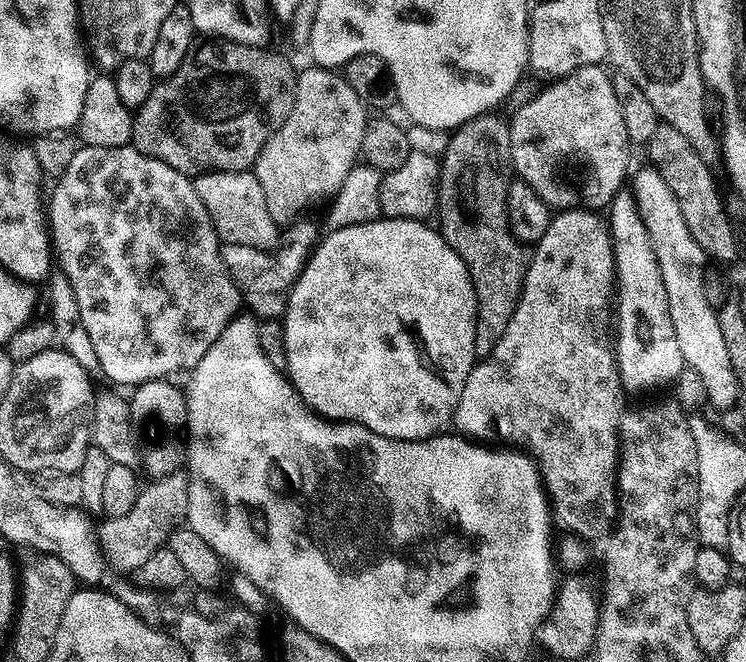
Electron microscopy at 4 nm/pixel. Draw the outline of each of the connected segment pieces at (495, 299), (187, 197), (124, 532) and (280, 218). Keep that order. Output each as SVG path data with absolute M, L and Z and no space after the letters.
M496 114L475 116L455 129L448 137L448 145L440 160L440 199L438 201L438 231L462 258L470 274L476 295L474 322L474 350L477 357L491 354L498 346L498 338L506 334L510 318L524 289L526 252L512 235L508 224L506 184L491 176L492 160L511 161L509 125Z
M81 146L74 154L70 166L66 166L66 174L55 181L52 188L52 201L46 204L46 223L50 233L50 248L58 261L59 271L66 274L70 286L74 290L74 298L78 298L78 310L82 310L82 322L86 325L86 334L90 334L90 343L94 346L94 354L98 354L99 371L104 372L108 380L116 384L135 386L151 380L162 380L175 377L175 372L191 370L197 362L218 342L218 338L226 330L230 321L235 320L241 311L242 293L224 269L220 253L215 247L200 248L188 256L188 224L211 225L212 219L202 206L202 198L198 198L196 185L189 177L178 170L166 166L166 162L158 162L131 146L122 148L89 148Z
M177 470L153 479L152 484L145 483L141 487L138 498L134 498L134 506L122 518L107 518L104 525L99 525L100 553L104 556L104 563L116 572L130 574L150 554L165 547L168 537L177 527L185 523L188 514L188 477L183 471Z
M308 66L305 72L297 75L294 106L286 122L282 122L279 130L264 143L254 165L262 195L266 198L266 210L270 210L270 218L274 218L277 226L287 226L301 219L307 208L335 197L351 168L358 163L362 130L369 119L366 105L360 101L358 94L354 94L354 90L350 90L350 82L346 82L339 71Z

